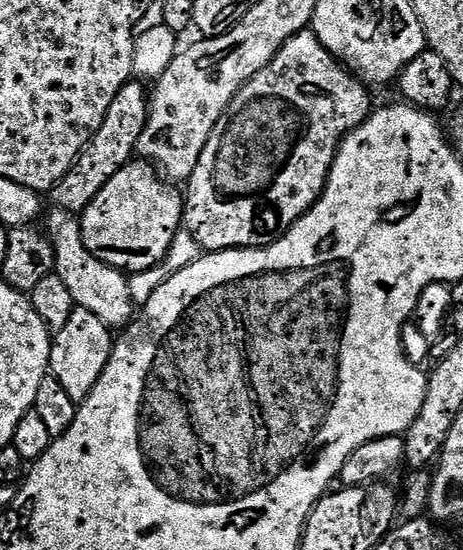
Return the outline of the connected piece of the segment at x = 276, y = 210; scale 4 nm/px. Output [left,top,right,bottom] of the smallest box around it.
[183,29,371,253]

